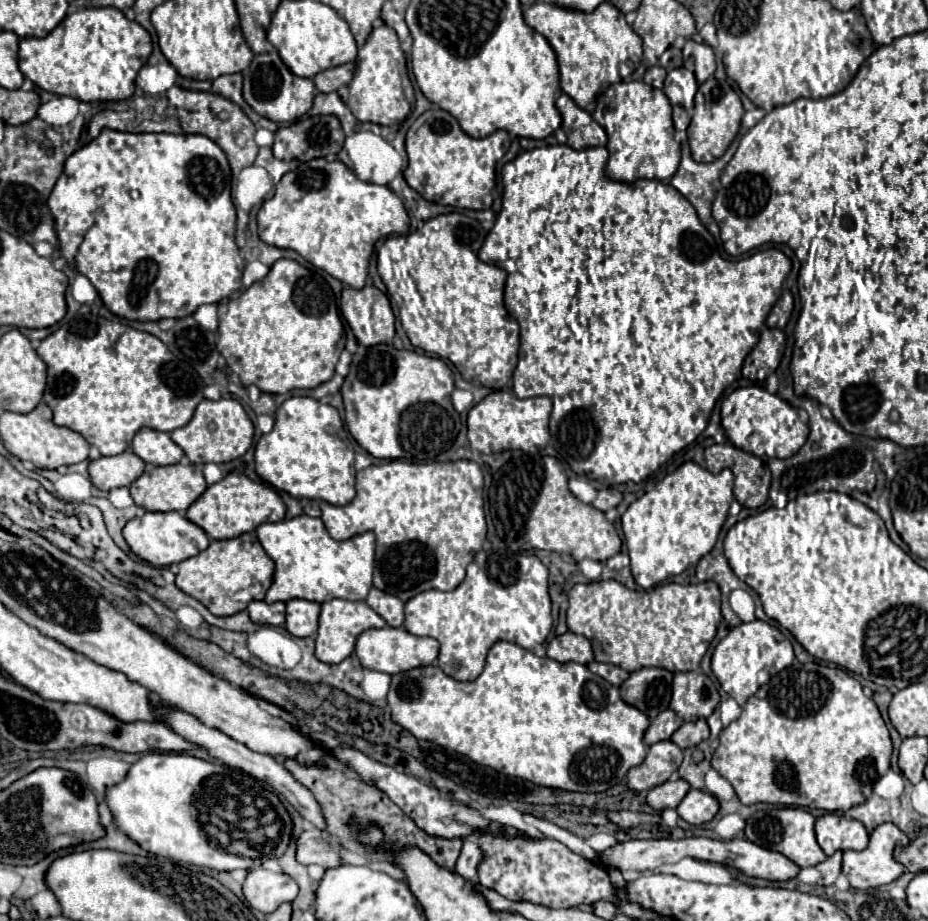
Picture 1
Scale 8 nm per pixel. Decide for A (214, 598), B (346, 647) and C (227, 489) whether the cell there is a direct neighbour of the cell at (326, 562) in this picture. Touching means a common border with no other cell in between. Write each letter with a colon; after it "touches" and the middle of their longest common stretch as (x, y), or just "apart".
A: touches (270, 557)
B: touches (342, 598)
C: touches (269, 521)

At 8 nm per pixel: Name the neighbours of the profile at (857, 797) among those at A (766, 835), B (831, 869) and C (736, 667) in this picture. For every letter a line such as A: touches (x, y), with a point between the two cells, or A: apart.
A: touches (789, 806)
B: apart
C: touches (766, 682)

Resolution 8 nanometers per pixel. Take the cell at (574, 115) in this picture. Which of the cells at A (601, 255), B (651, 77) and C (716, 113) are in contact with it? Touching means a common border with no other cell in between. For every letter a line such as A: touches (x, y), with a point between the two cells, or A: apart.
A: touches (585, 147)
B: apart
C: apart

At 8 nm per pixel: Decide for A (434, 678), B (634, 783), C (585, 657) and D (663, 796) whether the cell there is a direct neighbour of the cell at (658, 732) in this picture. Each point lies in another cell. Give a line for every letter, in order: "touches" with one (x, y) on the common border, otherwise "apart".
A: touches (644, 734)
B: touches (659, 741)
C: apart
D: apart

